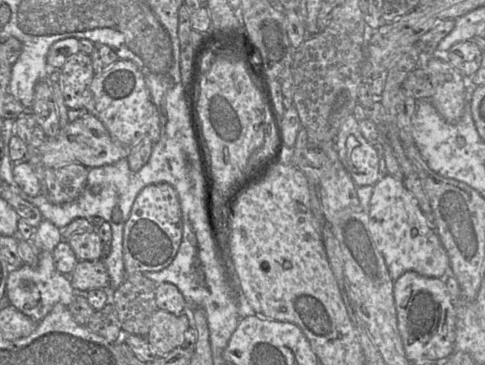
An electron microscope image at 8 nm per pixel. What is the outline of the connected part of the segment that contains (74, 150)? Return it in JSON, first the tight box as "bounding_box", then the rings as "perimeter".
{"bounding_box":[38,111,129,168],"perimeter":[[[86,111],[80,118],[60,129],[58,135],[47,137],[38,150],[43,164],[49,168],[58,168],[70,163],[79,163],[87,168],[94,168],[127,158],[129,148],[117,143],[103,123]]]}

